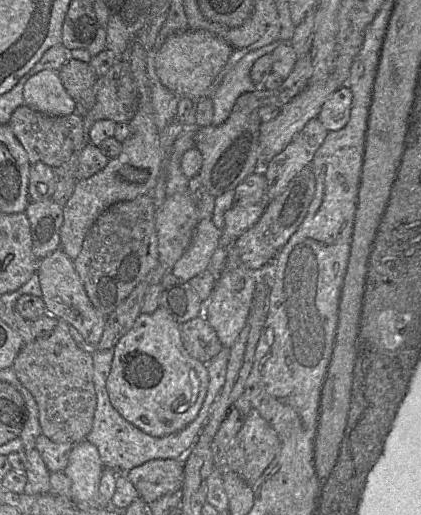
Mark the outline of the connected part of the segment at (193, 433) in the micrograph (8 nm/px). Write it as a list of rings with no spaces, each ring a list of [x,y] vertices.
[[[93,348],[92,357],[94,365],[94,388],[96,392],[96,409],[93,424],[86,440],[98,450],[103,467],[127,473],[145,462],[156,459],[183,459],[189,452],[199,436],[211,409],[213,402],[219,394],[226,376],[230,348],[222,350],[206,363],[208,370],[208,388],[198,415],[181,430],[164,435],[149,435],[125,419],[111,404],[106,389],[106,382],[111,371],[114,349],[97,350]]]

